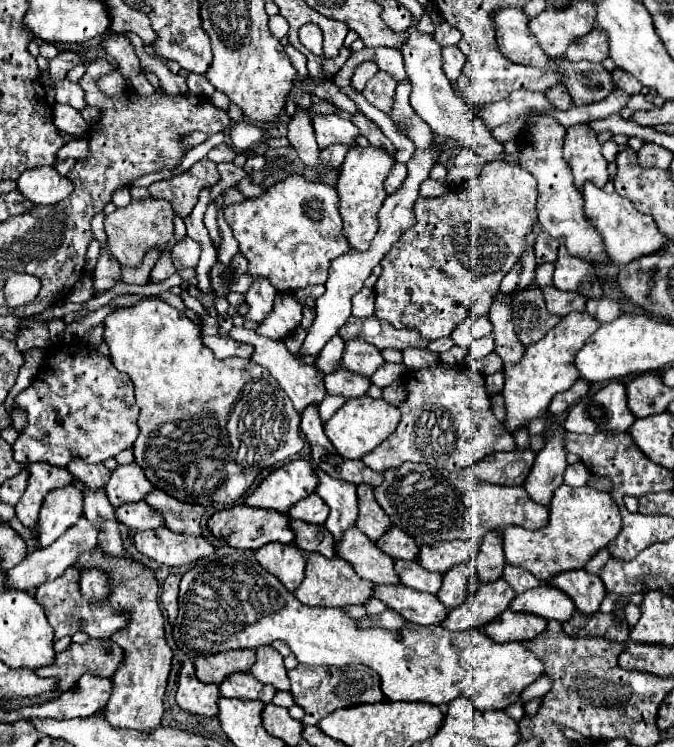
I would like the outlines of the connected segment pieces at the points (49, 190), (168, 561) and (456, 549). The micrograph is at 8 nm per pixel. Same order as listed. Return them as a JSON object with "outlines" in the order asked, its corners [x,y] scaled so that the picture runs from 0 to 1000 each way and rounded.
{"outlines":[[[[62,222],[33,230],[27,254],[50,273],[83,273],[107,260],[110,246],[101,238],[89,238],[80,222]]],[[[246,704],[208,710],[196,723],[208,742],[246,758],[273,758],[318,739],[318,731],[303,718],[264,715]]],[[[671,723],[671,726],[647,726],[641,731],[623,731],[620,752],[638,763],[659,768],[674,755],[694,752],[694,747],[706,739],[706,731],[691,723]]]]}

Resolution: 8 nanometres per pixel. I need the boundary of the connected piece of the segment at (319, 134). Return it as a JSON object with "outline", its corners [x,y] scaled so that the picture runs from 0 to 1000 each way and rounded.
{"outline":[[[469,153],[463,155],[463,169],[475,198],[484,198],[499,190],[525,195],[525,185],[531,182],[531,171],[519,161],[510,161],[499,153]]]}

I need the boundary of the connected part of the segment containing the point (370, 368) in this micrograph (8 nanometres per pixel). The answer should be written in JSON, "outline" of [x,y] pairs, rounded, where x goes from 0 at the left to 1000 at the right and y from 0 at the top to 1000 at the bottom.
{"outline":[[[525,452],[513,458],[513,471],[507,479],[507,490],[519,498],[537,501],[543,506],[552,506],[552,501],[570,487],[567,474],[561,471],[561,466],[555,466],[552,461],[546,461],[537,452]]]}

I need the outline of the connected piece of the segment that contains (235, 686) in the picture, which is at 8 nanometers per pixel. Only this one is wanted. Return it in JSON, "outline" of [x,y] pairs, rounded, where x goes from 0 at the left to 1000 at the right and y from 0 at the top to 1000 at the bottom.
{"outline":[[[350,900],[341,902],[329,916],[326,916],[326,929],[332,934],[353,934],[353,937],[386,937],[392,942],[401,941],[409,924],[401,918],[392,918],[383,913],[371,900]]]}

